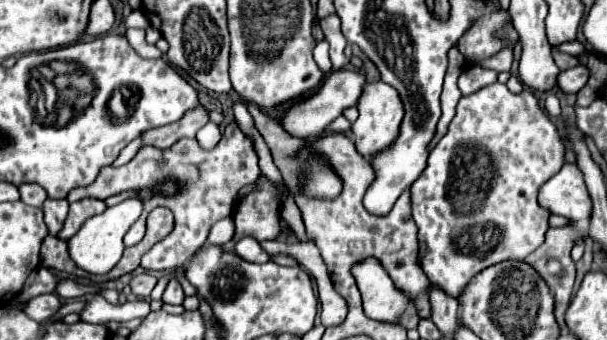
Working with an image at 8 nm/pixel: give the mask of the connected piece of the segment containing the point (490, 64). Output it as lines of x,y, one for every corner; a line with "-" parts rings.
505,48
505,50
501,50
497,56
485,60
485,62
479,62
479,64
485,66
485,68
493,68
493,70
497,70
497,72
507,72
507,70
511,68
511,62
513,62
513,50

